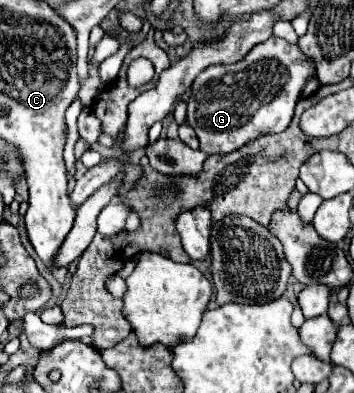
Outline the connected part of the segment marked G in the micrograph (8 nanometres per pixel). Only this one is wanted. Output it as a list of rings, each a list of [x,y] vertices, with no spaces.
[[[270,37],[256,45],[242,61],[234,65],[212,65],[194,79],[186,123],[196,131],[200,149],[206,155],[232,153],[258,135],[284,131],[292,121],[296,101],[314,75],[314,61],[298,45]]]

